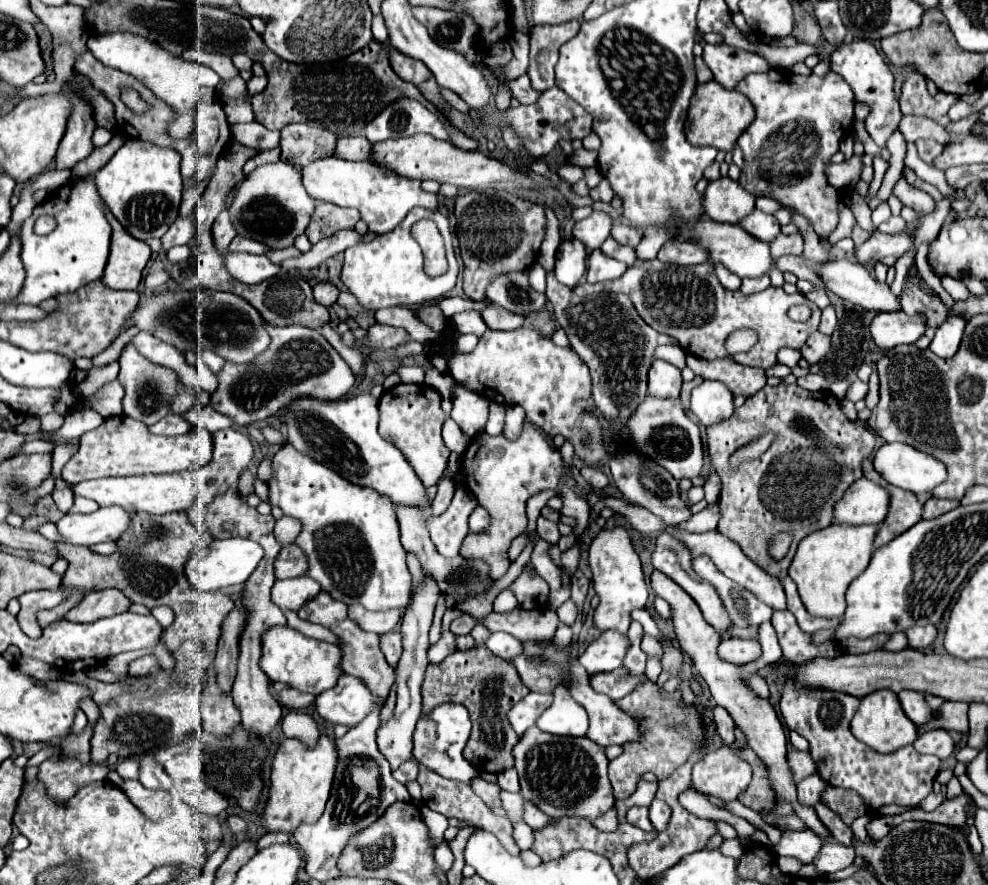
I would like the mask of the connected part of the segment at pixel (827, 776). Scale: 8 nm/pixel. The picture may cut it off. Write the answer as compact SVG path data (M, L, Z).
M779 667L785 673L787 683L781 699L781 715L789 729L795 729L809 741L811 755L817 763L821 779L833 787L857 791L869 811L877 811L881 805L917 805L931 793L933 779L939 771L941 761L935 755L923 755L913 745L905 745L893 753L879 753L865 743L857 741L849 731L849 721L859 707L859 699L847 693L835 691L797 691L793 689L793 669Z

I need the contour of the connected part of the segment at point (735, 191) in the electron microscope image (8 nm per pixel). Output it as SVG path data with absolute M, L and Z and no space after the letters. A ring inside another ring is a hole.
M721 177L711 181L703 193L705 213L719 223L737 225L755 209L755 195L751 195L739 181Z

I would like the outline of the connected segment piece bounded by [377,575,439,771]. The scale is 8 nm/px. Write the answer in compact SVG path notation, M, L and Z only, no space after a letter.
M427 575L425 587L415 593L413 605L407 607L403 623L401 623L401 637L403 637L403 655L399 665L395 667L395 687L397 687L397 707L393 711L393 717L379 727L377 731L377 745L379 751L389 761L391 769L395 771L401 763L413 759L413 731L417 725L417 719L421 715L421 683L427 669L427 649L429 649L429 629L433 623L433 611L439 599L439 587L435 581Z

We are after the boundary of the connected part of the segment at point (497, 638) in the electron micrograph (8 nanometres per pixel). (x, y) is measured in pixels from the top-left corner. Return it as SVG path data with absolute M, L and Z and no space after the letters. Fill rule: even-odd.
M491 633L485 641L487 649L493 651L493 655L509 661L513 659L515 655L521 653L521 641L519 639L513 639L513 635L505 635L505 633Z

